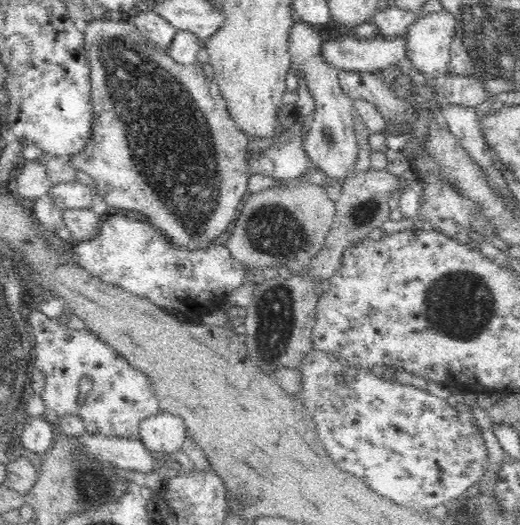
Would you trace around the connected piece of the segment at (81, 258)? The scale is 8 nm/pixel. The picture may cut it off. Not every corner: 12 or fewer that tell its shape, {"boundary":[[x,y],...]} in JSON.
{"boundary":[[118,211],[75,243],[90,276],[199,323],[262,268],[178,249]]}

